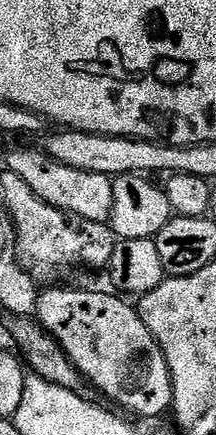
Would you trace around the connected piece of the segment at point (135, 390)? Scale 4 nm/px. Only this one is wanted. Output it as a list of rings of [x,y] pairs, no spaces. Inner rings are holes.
[[[44,289],[37,299],[35,316],[38,318],[41,325],[43,325],[46,332],[51,333],[53,339],[64,348],[66,355],[73,364],[76,365],[77,371],[82,373],[91,384],[93,381],[93,383],[96,384],[110,400],[117,401],[118,404],[126,409],[130,409],[134,413],[137,413],[140,417],[160,417],[164,412],[167,414],[172,407],[172,376],[168,370],[168,364],[164,358],[164,352],[160,350],[160,345],[154,339],[154,335],[150,335],[146,323],[142,323],[139,312],[137,312],[133,306],[131,309],[131,307],[124,302],[127,300],[125,300],[123,296],[115,296],[116,297],[111,297],[108,293],[91,293],[88,289]]]

